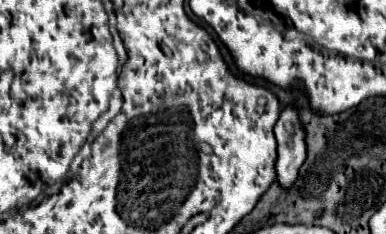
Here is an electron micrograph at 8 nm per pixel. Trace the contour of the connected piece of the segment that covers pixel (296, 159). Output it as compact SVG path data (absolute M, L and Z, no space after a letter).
M288 107L280 113L280 119L274 127L274 135L278 141L278 159L276 159L276 183L282 189L290 189L296 179L300 165L306 159L304 145L304 129L300 127L298 111Z

